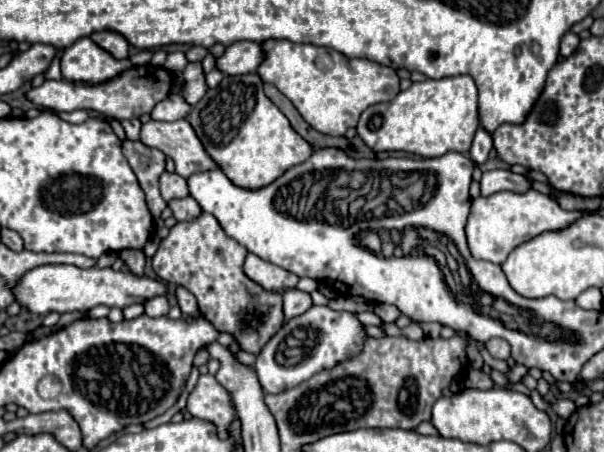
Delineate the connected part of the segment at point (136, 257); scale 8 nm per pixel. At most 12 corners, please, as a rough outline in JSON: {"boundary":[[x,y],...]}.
{"boundary":[[121,252],[131,272],[143,274],[145,254],[143,252]]}

